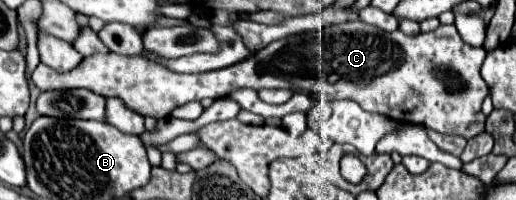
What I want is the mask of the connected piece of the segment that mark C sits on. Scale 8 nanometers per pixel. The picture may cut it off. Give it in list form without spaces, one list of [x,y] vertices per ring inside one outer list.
[[[351,21],[341,23],[339,27],[327,27],[323,31],[315,33],[301,33],[291,35],[279,41],[269,43],[265,49],[255,53],[253,57],[215,71],[205,73],[175,73],[163,65],[157,65],[153,61],[139,57],[125,57],[115,53],[95,53],[89,57],[83,57],[83,61],[67,73],[57,73],[55,69],[49,69],[47,65],[39,63],[33,71],[33,83],[41,91],[51,89],[89,89],[105,99],[117,97],[127,105],[127,109],[137,111],[143,117],[153,119],[165,119],[175,107],[181,107],[189,101],[201,101],[205,97],[221,99],[237,89],[289,89],[293,93],[309,95],[317,101],[357,101],[361,109],[369,113],[381,113],[393,121],[401,123],[415,123],[425,125],[431,131],[443,133],[443,135],[459,135],[465,139],[477,137],[485,131],[485,115],[481,111],[481,105],[485,97],[489,95],[489,85],[481,77],[479,69],[485,61],[485,49],[483,47],[471,47],[467,45],[455,25],[439,25],[435,31],[419,33],[419,35],[405,35],[403,31],[383,31],[375,25],[367,25],[363,21]]]

